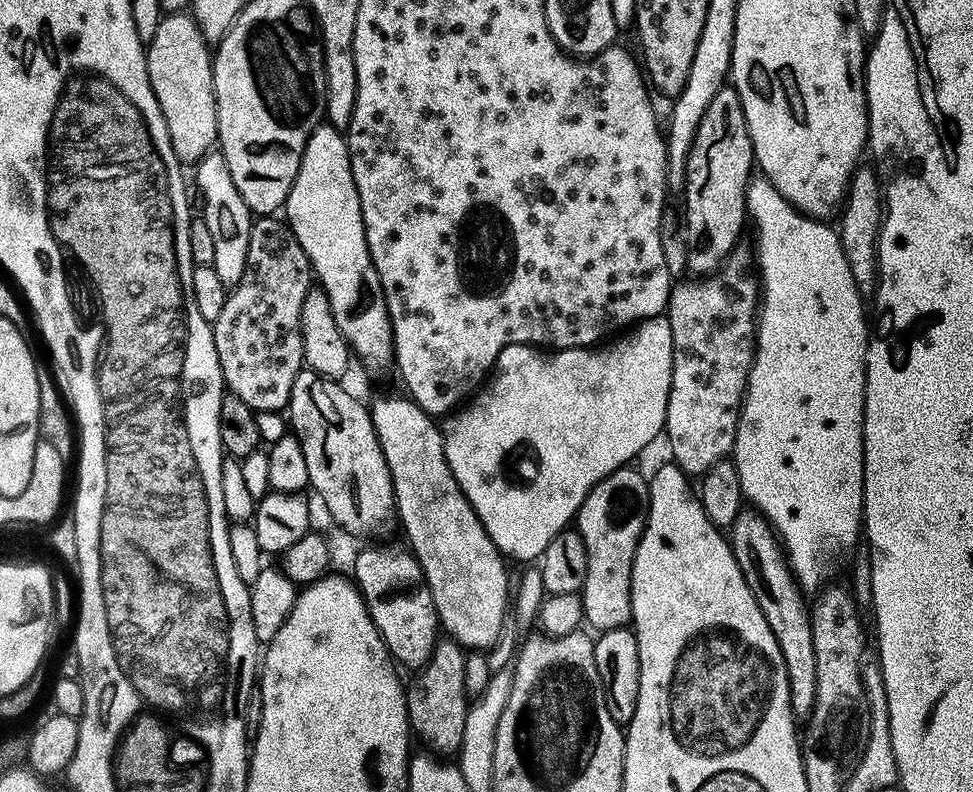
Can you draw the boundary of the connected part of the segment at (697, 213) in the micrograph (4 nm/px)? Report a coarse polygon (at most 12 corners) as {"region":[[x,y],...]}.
{"region":[[736,89],[714,94],[684,177],[693,277],[741,243],[752,139]]}

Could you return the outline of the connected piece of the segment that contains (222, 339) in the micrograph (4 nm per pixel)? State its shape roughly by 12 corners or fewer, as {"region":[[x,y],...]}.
{"region":[[276,214],[212,323],[225,389],[283,413],[312,264]]}

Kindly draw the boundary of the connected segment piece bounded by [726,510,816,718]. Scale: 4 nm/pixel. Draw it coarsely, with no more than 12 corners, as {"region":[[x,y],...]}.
{"region":[[737,512],[726,539],[786,658],[792,712],[812,715],[812,621],[780,538]]}

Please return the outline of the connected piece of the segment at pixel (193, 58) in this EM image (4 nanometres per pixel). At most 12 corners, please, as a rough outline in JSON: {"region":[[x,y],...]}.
{"region":[[187,11],[146,45],[184,166],[218,144],[213,55]]}

